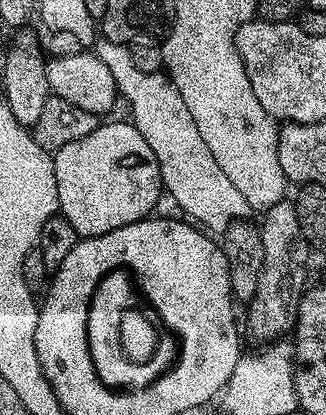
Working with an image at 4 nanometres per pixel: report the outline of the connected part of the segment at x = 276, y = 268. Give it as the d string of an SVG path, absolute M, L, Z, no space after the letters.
M285 199L274 203L274 207L263 210L262 216L264 217L261 221L258 221L258 228L260 234L262 235L262 275L258 279L258 291L254 291L254 299L250 302L247 302L246 309L248 309L248 329L246 325L246 333L253 337L254 340L258 341L256 343L273 343L281 340L285 336L284 332L291 330L296 323L296 312L300 306L300 298L305 292L306 284L304 285L304 280L308 277L308 253L310 254L310 246L308 240L304 238L304 232L302 227L298 223L298 211L296 210L295 204L291 200Z

